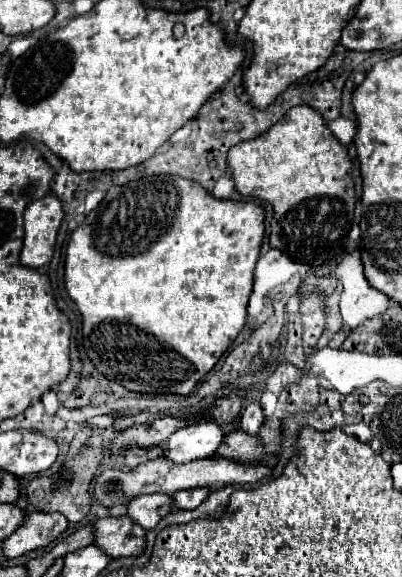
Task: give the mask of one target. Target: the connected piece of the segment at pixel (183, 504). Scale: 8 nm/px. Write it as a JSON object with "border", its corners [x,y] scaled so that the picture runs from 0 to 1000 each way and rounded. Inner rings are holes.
{"border":[[[493,846],[493,849],[453,849],[443,856],[433,856],[433,877],[448,884],[483,884],[488,877],[498,877],[517,856],[527,853],[527,846]]]}

